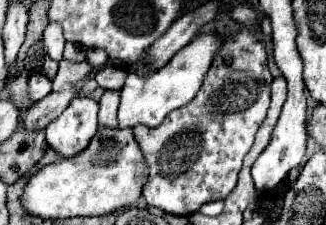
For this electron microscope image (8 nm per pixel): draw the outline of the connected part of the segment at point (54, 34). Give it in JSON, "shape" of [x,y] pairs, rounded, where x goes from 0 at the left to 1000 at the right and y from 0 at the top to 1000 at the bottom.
{"shape":[[[147,102],[141,138],[135,138],[135,218],[166,271],[190,262],[196,191],[202,182],[196,182],[196,156],[190,156],[190,120],[178,120],[178,102]]]}

